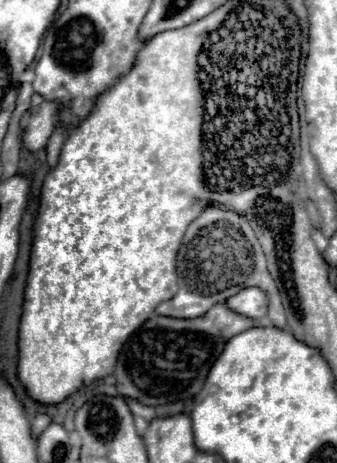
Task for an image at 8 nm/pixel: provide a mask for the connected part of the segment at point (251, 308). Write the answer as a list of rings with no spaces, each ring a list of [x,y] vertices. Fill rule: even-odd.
[[[244,288],[236,296],[226,300],[226,306],[240,314],[246,316],[254,322],[260,322],[266,318],[266,296],[260,288]]]

